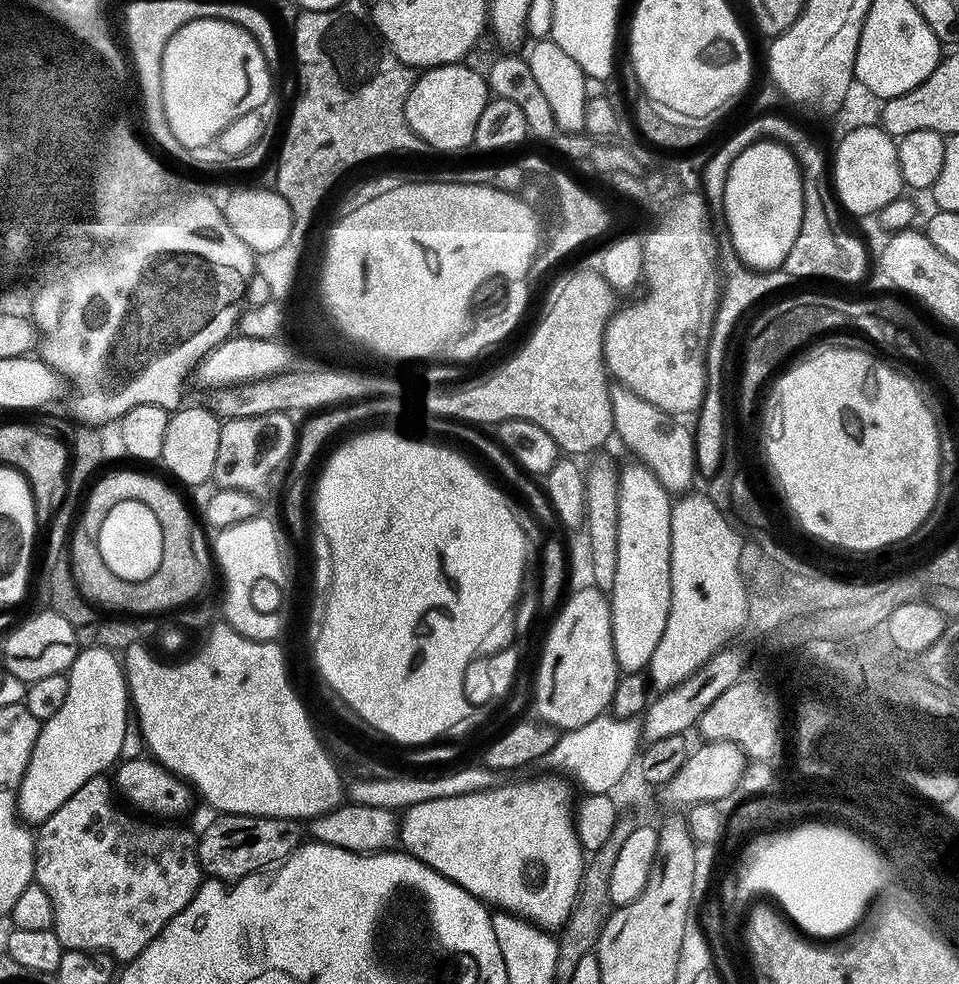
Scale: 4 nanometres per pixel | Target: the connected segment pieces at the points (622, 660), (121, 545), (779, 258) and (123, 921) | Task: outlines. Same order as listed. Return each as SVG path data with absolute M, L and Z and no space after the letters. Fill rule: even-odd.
M631 463L618 472L618 567L610 603L616 667L624 674L640 674L649 667L651 655L658 648L658 640L670 614L671 512L674 500L647 465Z
M137 500L119 502L106 514L106 522L96 531L95 542L101 557L115 575L126 580L148 579L162 562L163 536L150 504Z
M771 138L742 150L725 178L722 211L728 223L727 239L743 264L758 272L783 269L804 221L804 178L795 151Z
M101 774L86 782L86 786L82 786L82 790L75 792L49 820L39 825L35 833L34 880L52 899L52 928L58 942L62 942L65 950L74 952L104 954L100 952L108 951L119 962L130 961L142 954L142 950L146 950L150 941L192 901L202 886L195 835L164 822L127 816L123 810L114 795L113 781Z

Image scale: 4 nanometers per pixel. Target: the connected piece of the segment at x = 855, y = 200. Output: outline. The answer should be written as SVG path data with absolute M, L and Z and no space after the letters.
M862 126L843 133L839 138L836 157L830 160L830 180L839 207L856 216L868 216L871 212L872 215L879 214L886 202L894 202L894 198L898 198L906 188L898 166L896 140L879 126Z

